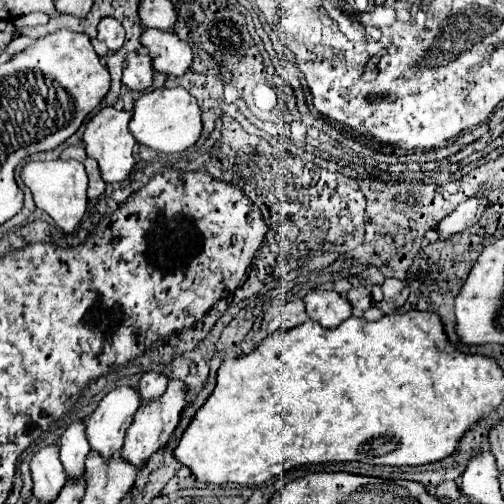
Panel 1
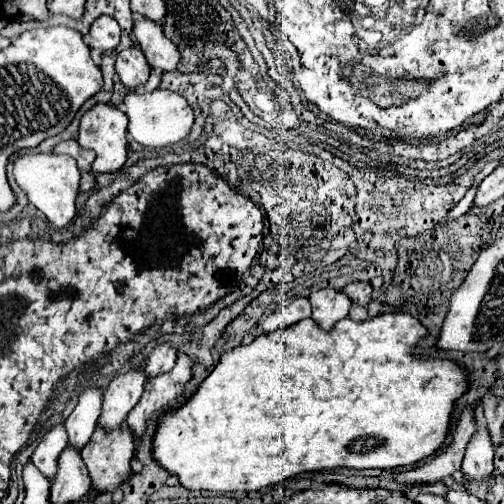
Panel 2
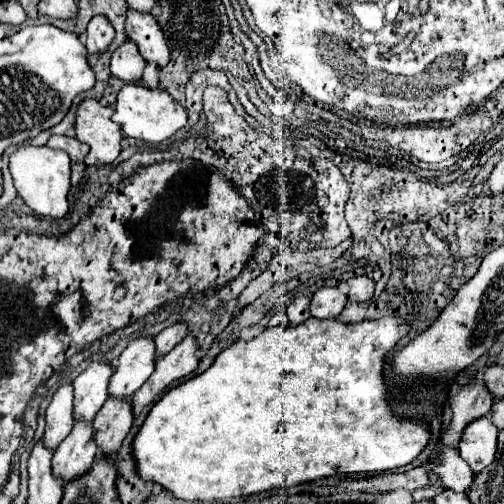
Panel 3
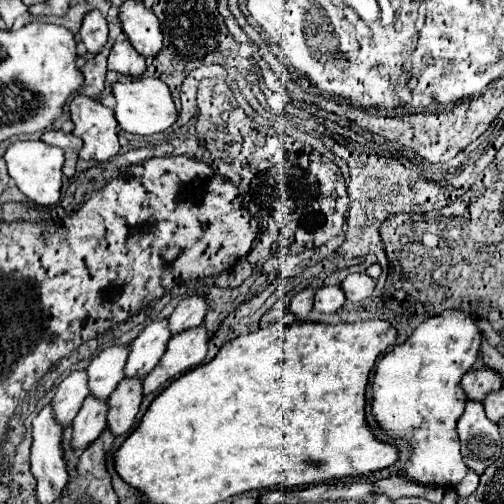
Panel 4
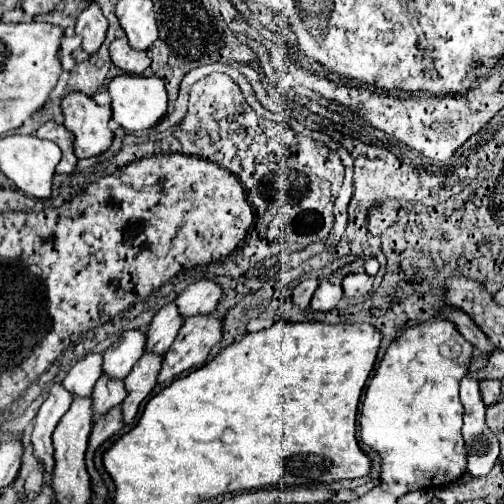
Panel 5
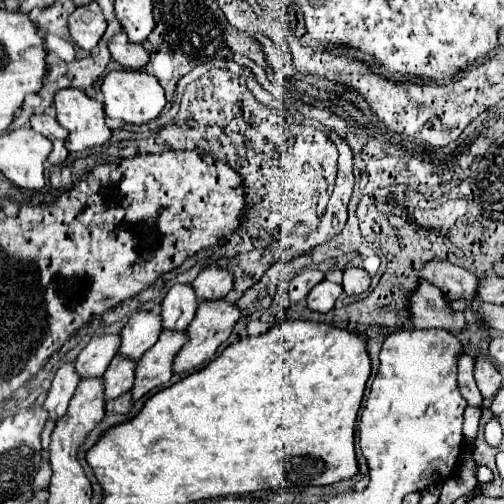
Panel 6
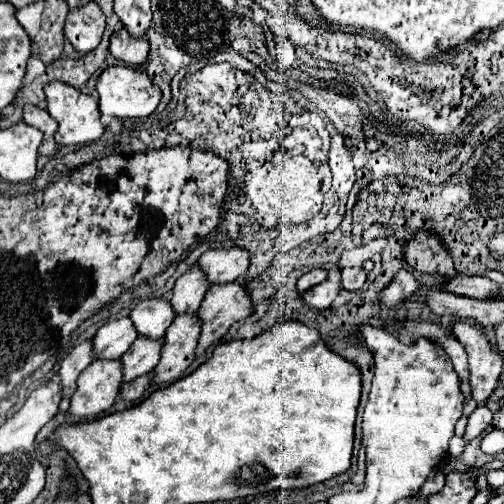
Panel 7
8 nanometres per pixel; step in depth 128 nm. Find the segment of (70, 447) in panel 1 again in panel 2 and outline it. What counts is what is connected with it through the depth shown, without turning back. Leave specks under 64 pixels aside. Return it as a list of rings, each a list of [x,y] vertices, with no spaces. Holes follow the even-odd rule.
[[[82,388],[76,408],[64,422],[66,430],[68,430],[68,442],[72,446],[82,448],[90,440],[96,420],[100,416],[100,408],[102,408],[102,390],[100,388]]]

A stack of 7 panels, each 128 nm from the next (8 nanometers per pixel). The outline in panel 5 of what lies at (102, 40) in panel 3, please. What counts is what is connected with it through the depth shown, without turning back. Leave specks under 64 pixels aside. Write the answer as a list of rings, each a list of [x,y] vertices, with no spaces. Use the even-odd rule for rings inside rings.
[[[92,2],[76,18],[76,28],[74,30],[82,38],[82,48],[88,54],[94,54],[106,38],[106,28],[108,28],[108,22],[106,22],[104,14],[100,12],[100,6],[96,2]]]

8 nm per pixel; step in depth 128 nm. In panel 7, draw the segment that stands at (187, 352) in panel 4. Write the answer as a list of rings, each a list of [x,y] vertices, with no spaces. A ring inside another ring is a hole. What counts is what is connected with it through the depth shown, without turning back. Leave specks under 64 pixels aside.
[[[242,282],[212,284],[202,300],[198,316],[204,320],[196,356],[204,356],[212,342],[218,342],[234,322],[246,320],[252,314],[252,300]]]

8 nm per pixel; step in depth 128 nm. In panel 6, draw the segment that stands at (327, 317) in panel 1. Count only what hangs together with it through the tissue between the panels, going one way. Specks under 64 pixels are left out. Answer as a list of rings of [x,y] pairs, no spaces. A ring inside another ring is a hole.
[[[322,280],[312,288],[312,292],[306,296],[308,308],[316,312],[330,312],[334,308],[334,302],[342,294],[342,286],[334,284],[330,280]]]

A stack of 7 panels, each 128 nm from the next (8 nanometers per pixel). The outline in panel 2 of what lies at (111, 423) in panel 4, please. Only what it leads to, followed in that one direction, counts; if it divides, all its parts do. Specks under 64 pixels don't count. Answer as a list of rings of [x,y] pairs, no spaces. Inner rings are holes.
[[[96,424],[92,440],[88,440],[88,444],[82,448],[82,458],[90,472],[92,488],[104,494],[104,492],[112,492],[114,488],[122,486],[122,482],[128,480],[132,472],[130,470],[132,456],[134,456],[134,436],[126,424],[122,424],[118,430],[106,430],[100,424]]]

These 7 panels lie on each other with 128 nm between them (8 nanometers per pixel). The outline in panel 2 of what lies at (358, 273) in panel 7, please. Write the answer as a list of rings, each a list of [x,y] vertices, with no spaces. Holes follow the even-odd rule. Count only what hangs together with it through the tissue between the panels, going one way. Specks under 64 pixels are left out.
[[[352,282],[352,284],[344,286],[342,292],[344,292],[354,304],[360,304],[360,306],[370,304],[370,300],[372,300],[372,286],[370,286],[370,282]]]

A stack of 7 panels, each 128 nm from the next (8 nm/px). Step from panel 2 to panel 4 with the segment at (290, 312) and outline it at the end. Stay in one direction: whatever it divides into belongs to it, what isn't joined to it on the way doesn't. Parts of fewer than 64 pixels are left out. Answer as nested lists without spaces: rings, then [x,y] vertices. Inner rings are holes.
[[[304,288],[302,292],[294,294],[290,302],[292,314],[296,314],[298,318],[306,318],[306,314],[312,310],[312,300],[314,300],[314,288]]]

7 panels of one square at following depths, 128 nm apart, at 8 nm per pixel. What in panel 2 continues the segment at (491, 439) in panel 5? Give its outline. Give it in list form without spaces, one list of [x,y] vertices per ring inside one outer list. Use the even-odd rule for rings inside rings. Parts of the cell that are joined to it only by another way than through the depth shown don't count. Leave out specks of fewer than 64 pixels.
[[[488,430],[474,432],[472,440],[468,442],[462,470],[468,480],[482,480],[488,484],[492,480],[492,458],[494,458],[494,444],[490,440]]]

